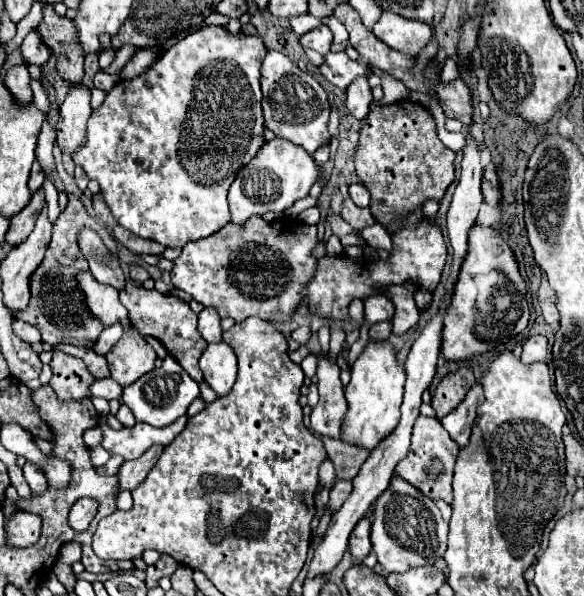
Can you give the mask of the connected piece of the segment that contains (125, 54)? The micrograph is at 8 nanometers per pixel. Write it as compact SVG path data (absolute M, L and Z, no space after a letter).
M130 44L122 46L120 50L116 50L116 58L114 58L114 62L112 62L104 72L108 72L108 74L118 74L118 72L132 60L134 54L136 54L136 46L130 46Z

